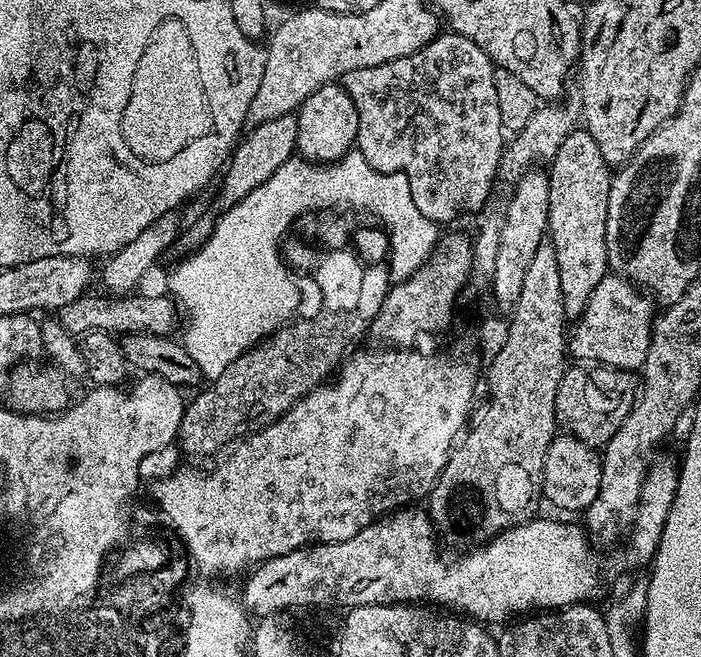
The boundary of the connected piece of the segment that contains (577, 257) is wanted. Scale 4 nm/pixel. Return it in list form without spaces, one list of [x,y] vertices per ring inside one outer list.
[[[586,130],[571,132],[558,146],[552,155],[550,167],[547,169],[549,180],[549,222],[547,235],[558,254],[558,275],[562,281],[562,306],[565,317],[575,322],[586,310],[590,296],[594,294],[594,286],[609,275],[608,255],[606,254],[606,210],[610,202],[610,186],[613,173],[606,158],[602,158],[602,150],[598,150],[598,142]]]

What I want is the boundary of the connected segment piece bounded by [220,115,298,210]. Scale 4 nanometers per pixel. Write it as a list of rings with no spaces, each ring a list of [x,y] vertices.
[[[295,115],[270,118],[268,122],[249,127],[243,139],[232,149],[231,157],[223,169],[224,181],[220,184],[221,209],[227,210],[239,203],[250,191],[270,179],[288,159],[295,157],[297,142],[298,122]]]

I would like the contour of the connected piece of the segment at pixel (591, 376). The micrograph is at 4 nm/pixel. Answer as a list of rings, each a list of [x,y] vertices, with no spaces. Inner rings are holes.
[[[592,366],[588,373],[575,376],[572,370],[565,371],[558,386],[556,399],[556,422],[567,435],[576,436],[582,442],[603,446],[622,426],[626,414],[636,405],[638,376],[627,368]]]

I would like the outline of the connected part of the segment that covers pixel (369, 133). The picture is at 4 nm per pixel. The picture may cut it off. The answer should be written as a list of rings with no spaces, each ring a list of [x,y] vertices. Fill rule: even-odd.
[[[451,30],[443,34],[436,35],[428,44],[422,46],[416,53],[408,57],[394,58],[393,61],[382,62],[381,65],[365,66],[358,70],[350,70],[344,75],[342,81],[344,89],[354,98],[354,106],[360,115],[360,125],[356,135],[355,147],[360,148],[360,156],[369,165],[371,171],[376,173],[399,174],[408,179],[410,194],[414,198],[414,206],[426,214],[426,218],[436,221],[437,225],[444,226],[447,220],[452,220],[455,216],[460,216],[463,212],[479,213],[484,205],[489,203],[492,192],[492,183],[500,176],[500,160],[504,157],[506,147],[506,133],[502,126],[502,113],[498,110],[498,93],[494,91],[497,67],[492,59],[470,38],[460,36]]]

